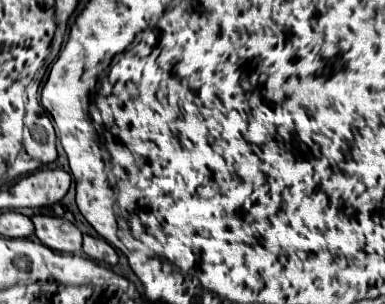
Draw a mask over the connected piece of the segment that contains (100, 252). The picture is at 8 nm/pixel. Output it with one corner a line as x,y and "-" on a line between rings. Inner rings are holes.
84,236
84,252
98,262
110,264
114,266
118,262
118,254
116,250
102,238
94,238
94,236

